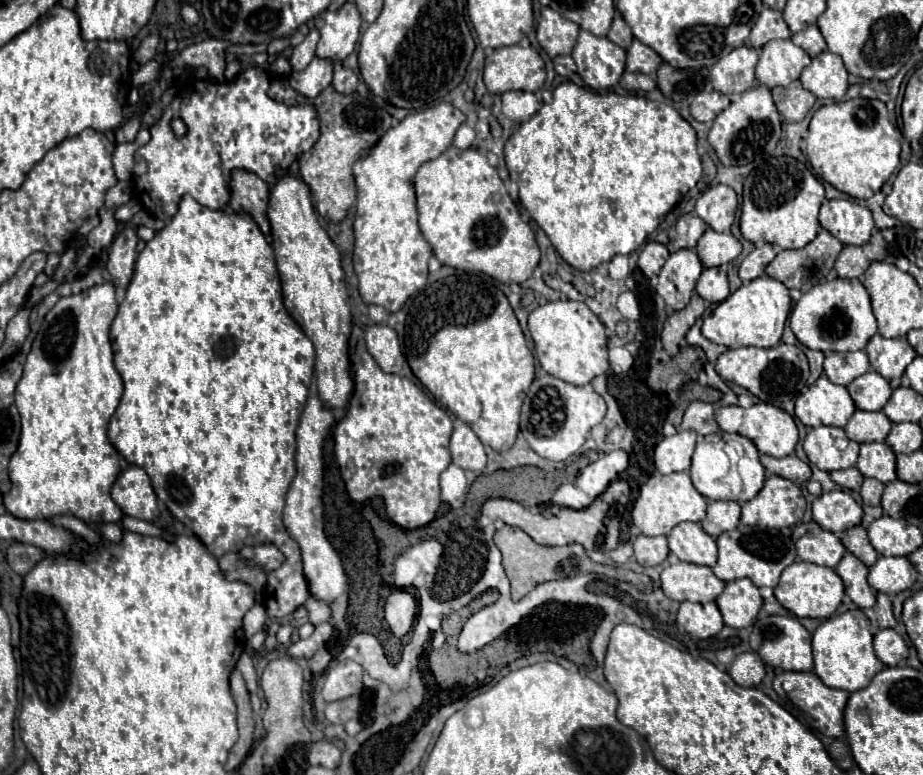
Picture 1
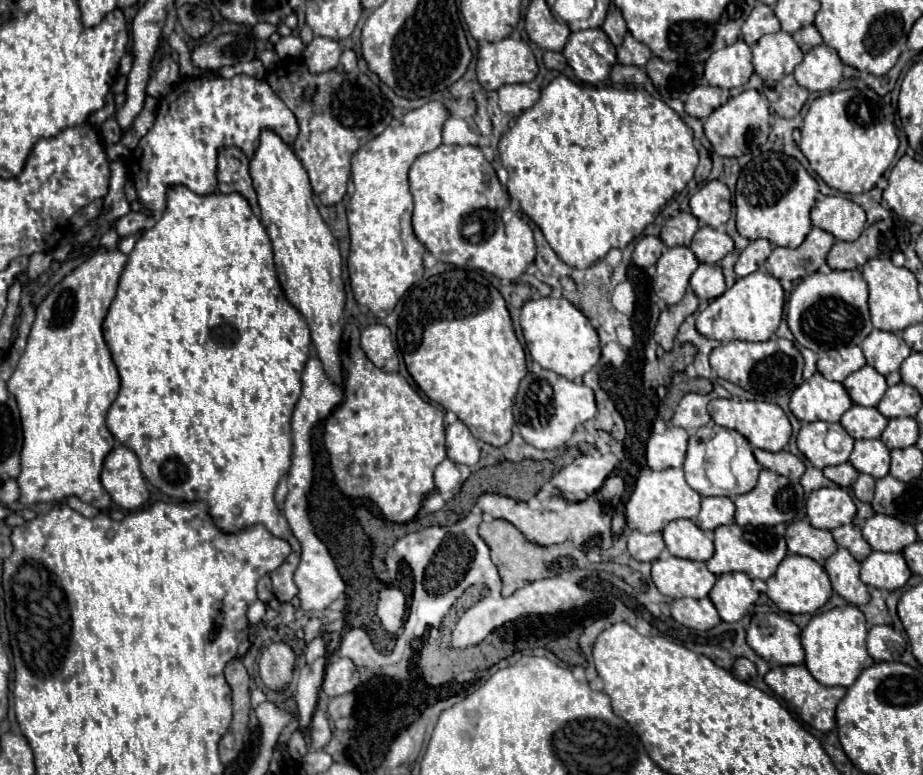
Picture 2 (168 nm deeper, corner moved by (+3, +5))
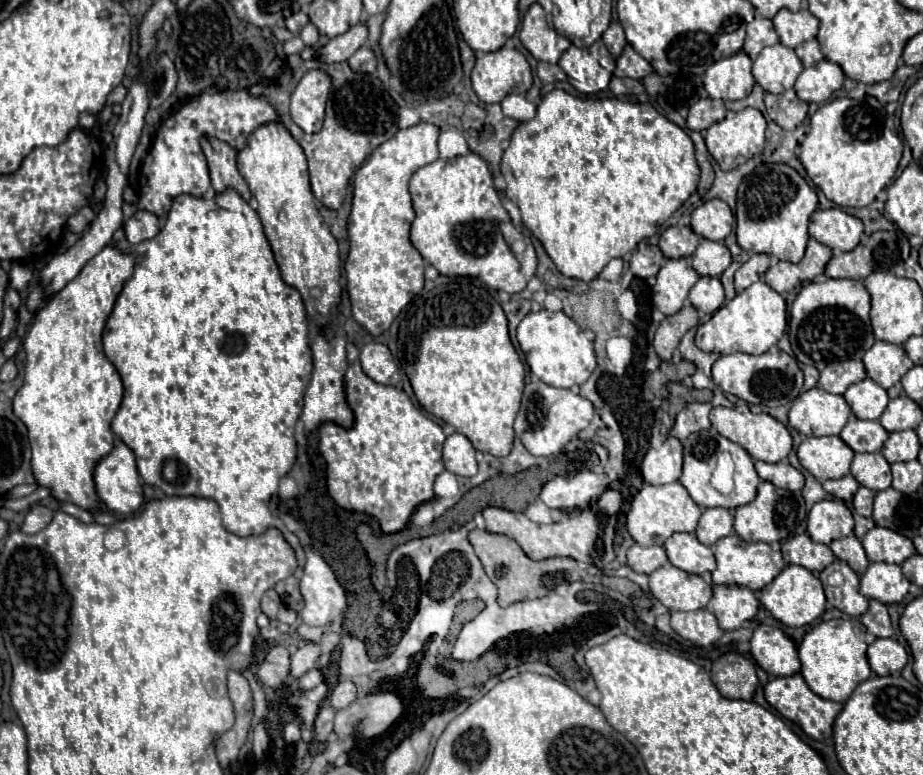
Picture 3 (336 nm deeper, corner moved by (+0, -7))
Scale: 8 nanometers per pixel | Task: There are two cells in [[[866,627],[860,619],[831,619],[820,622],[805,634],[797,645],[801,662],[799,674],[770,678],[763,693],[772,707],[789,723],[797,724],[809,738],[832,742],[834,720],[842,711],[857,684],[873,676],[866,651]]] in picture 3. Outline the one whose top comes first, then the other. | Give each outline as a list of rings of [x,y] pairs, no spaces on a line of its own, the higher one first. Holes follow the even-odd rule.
[[[831,619],[820,622],[805,634],[797,645],[801,662],[800,674],[814,694],[825,700],[833,700],[845,704],[857,684],[873,676],[868,664],[866,651],[866,627],[860,619]]]
[[[793,674],[784,678],[770,678],[763,689],[764,696],[773,711],[776,711],[789,723],[797,724],[809,738],[819,742],[832,742],[834,720],[842,711],[843,704],[825,700],[814,694],[806,684],[802,674]]]

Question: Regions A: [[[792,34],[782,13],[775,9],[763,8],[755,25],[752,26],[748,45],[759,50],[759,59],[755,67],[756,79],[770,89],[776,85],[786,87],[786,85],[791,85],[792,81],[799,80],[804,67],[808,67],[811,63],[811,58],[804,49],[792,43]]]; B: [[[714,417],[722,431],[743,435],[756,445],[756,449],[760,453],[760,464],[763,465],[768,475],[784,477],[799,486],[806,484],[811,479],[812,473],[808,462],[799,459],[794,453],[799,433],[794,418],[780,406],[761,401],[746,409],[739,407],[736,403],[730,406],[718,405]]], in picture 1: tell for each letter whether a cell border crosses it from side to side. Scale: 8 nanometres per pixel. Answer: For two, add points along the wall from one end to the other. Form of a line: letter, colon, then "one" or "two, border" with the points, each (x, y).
A: two, border (790, 39), (768, 40), (758, 49)
B: two, border (793, 453), (791, 452), (781, 457), (764, 453), (760, 454)

